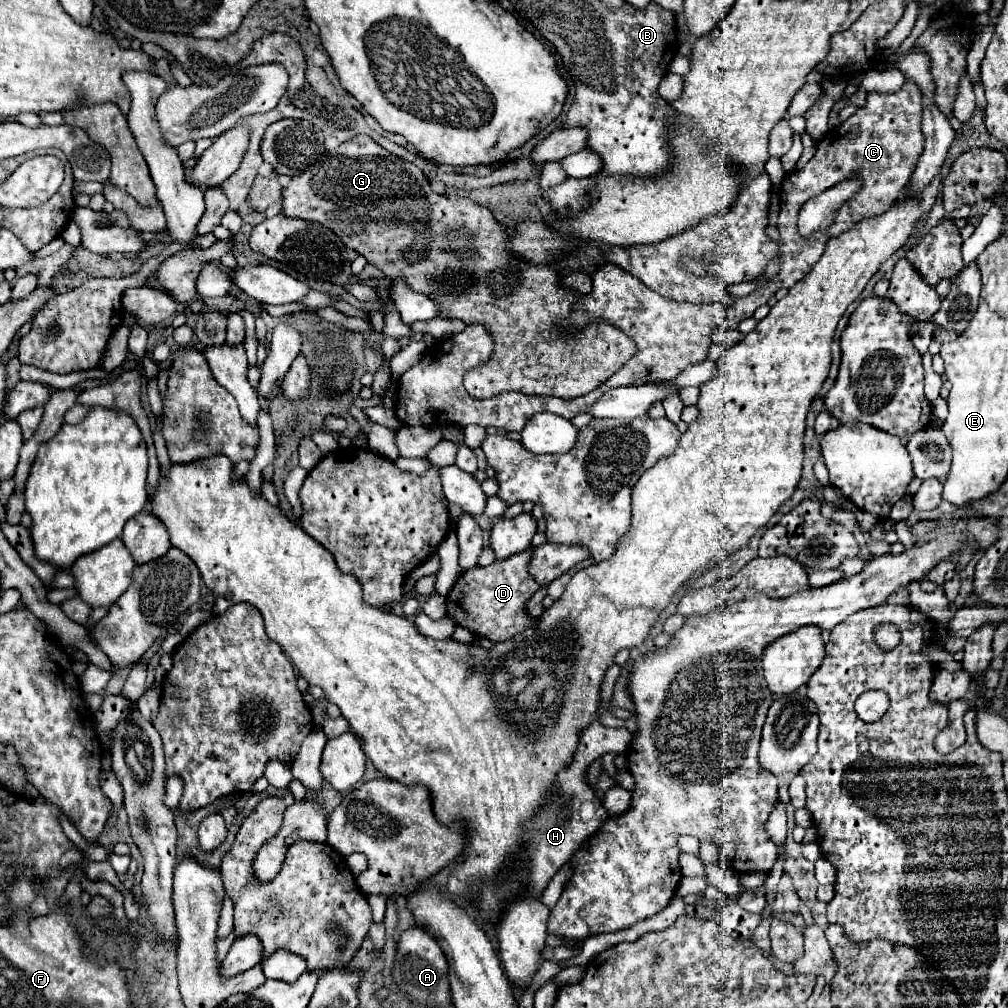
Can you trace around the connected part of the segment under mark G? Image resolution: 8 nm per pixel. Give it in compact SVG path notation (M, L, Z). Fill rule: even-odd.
M352 137L336 151L326 153L318 163L292 177L292 181L282 189L282 215L290 219L316 221L328 227L344 241L346 247L354 249L366 257L368 263L382 269L386 277L402 277L414 291L428 295L440 307L444 317L462 319L466 325L484 325L494 335L496 349L486 363L466 371L464 375L464 387L476 399L494 397L504 391L554 395L564 399L580 397L596 389L636 355L636 343L608 323L592 323L576 335L558 331L556 325L568 325L570 311L576 309L578 303L578 293L558 285L552 265L548 265L548 269L534 269L534 265L512 257L506 251L510 231L496 223L486 207L468 199L452 201L434 193L424 173L416 165L388 153L372 137ZM444 273L470 273L474 281L470 287L460 291L442 289L436 279ZM524 313L528 319L522 317Z

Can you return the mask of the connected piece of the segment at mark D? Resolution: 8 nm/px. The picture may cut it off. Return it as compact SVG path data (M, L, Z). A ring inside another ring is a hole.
M530 545L526 551L502 561L494 561L488 567L478 565L464 571L446 597L446 615L456 625L472 631L478 637L486 637L492 643L510 641L518 633L526 631L526 627L533 627L536 621L528 615L526 603L540 589L540 585L528 573L532 549L534 547Z

